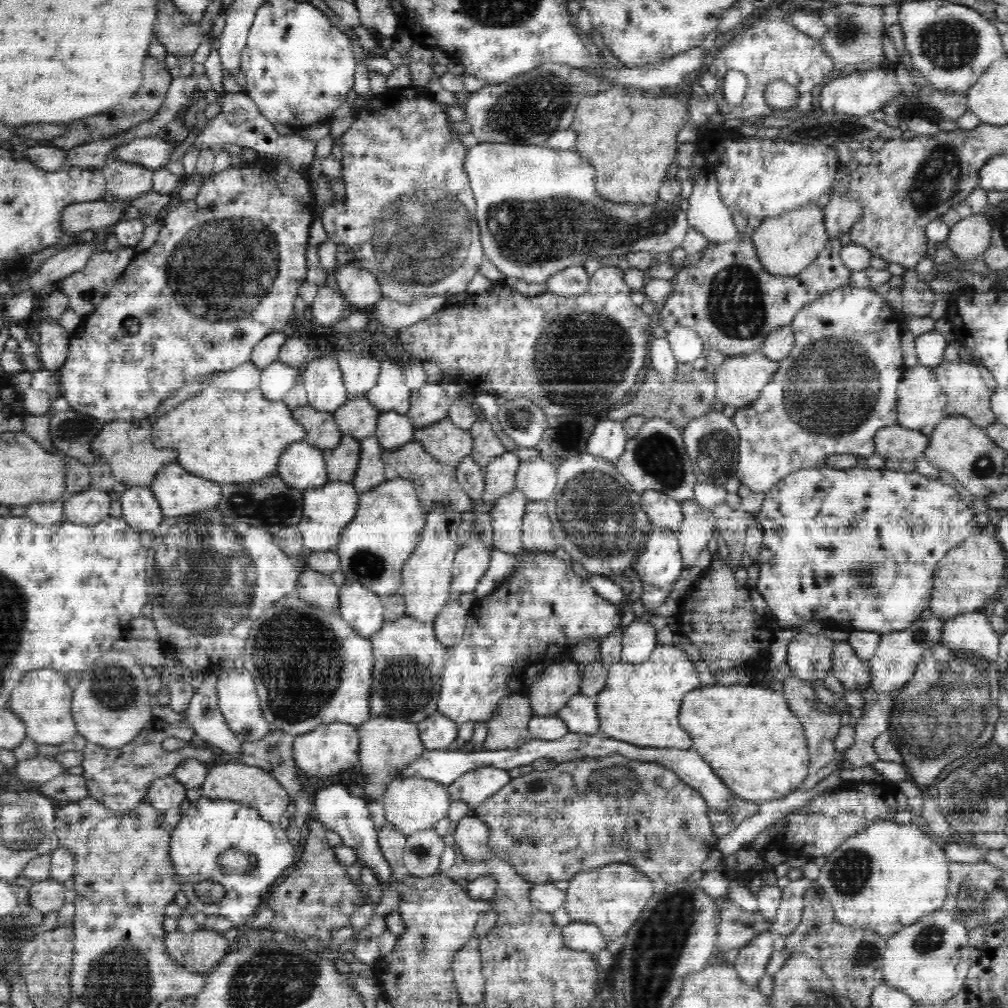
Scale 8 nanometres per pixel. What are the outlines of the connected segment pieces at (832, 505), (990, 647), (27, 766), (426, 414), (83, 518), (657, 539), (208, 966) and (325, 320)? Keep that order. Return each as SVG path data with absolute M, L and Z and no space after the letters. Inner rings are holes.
M803 468L788 474L765 492L765 500L754 519L760 523L763 532L763 541L759 552L759 578L757 590L763 596L775 620L780 626L800 627L805 624L823 622L828 629L845 631L874 631L886 634L908 628L920 613L929 608L932 598L933 578L936 565L945 557L945 554L966 537L976 533L980 526L974 521L974 514L958 494L953 485L944 484L940 479L928 478L919 472L896 471L883 468Z
M984 610L972 611L944 621L941 642L944 647L956 653L971 654L987 662L997 662L999 657L999 634L992 628Z
M38 755L34 758L20 760L16 766L9 772L19 779L35 783L45 783L50 779L56 778L56 775L62 774L66 768L55 758L46 758Z
M427 383L422 389L412 391L410 409L407 417L412 421L414 430L432 426L444 421L448 416L450 404L440 384Z
M86 489L73 494L73 498L64 504L62 514L66 516L66 521L73 523L97 523L109 515L111 501L114 499L115 496L104 490Z
M652 526L644 550L635 562L634 574L644 584L671 587L684 569L677 533Z
M201 928L193 933L167 933L165 946L170 957L189 971L207 974L228 952L228 940L221 933Z
M331 283L320 286L311 307L311 322L321 326L331 326L344 317L348 302L344 295Z

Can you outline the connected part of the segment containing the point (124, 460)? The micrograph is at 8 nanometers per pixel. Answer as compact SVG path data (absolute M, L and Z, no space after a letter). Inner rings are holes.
M148 419L138 422L108 422L92 440L90 450L104 456L104 460L112 466L111 472L120 482L124 482L124 487L149 486L164 466L177 460L176 450L160 449L153 445L152 432L153 425Z

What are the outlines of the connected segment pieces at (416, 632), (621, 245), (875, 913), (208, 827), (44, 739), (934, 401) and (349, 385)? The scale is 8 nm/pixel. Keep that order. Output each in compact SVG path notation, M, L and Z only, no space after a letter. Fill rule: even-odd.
M407 615L385 622L370 643L375 658L372 668L370 717L400 717L418 724L437 711L442 668L448 648L436 639L432 623L420 622Z
M478 143L468 148L467 158L465 159L465 169L470 179L470 186L476 199L475 218L479 226L479 236L484 254L488 260L500 270L505 278L514 278L526 280L530 283L546 283L549 276L558 271L564 270L569 266L583 266L586 260L592 258L604 258L604 256L614 256L614 254L626 255L630 252L650 252L665 258L672 250L678 248L684 240L684 235L688 232L688 221L685 210L680 209L679 203L672 201L662 201L658 198L654 203L617 203L610 199L602 199L600 194L596 193L596 170L595 166L588 164L584 156L575 149L556 150L552 147L543 145L526 145L518 143Z
M875 822L850 836L828 856L815 884L831 901L842 924L868 929L886 938L926 914L943 909L950 886L947 855L914 822Z
M202 796L190 803L189 808L183 812L178 824L173 828L170 852L189 904L194 905L205 916L224 916L235 923L236 927L250 920L248 916L252 916L256 906L260 906L264 892L268 892L270 886L276 884L278 878L294 866L295 847L295 843L288 839L286 829L282 829L279 822L266 821L256 809L246 803Z
M32 670L28 672L9 695L9 709L23 722L25 736L38 745L57 745L76 736L71 700L73 689L68 686L67 674L56 674L57 670Z
M919 365L917 368L906 369L899 385L897 401L897 425L904 428L924 428L926 424L937 424L947 416L945 408L948 400L942 386L936 381L935 370Z
M338 350L339 368L343 372L344 385L349 399L365 397L377 386L381 370L381 358L368 358L365 354Z

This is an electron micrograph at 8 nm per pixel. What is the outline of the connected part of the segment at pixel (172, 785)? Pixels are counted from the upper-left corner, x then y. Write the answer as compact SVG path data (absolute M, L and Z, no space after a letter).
M174 774L164 775L152 782L146 792L146 800L164 813L184 802L184 798L187 798L186 790L186 785L178 781Z

